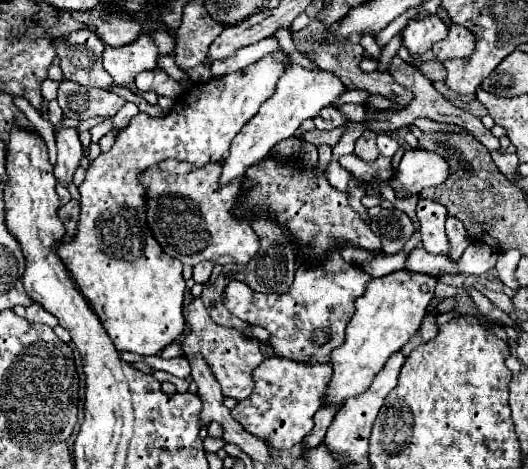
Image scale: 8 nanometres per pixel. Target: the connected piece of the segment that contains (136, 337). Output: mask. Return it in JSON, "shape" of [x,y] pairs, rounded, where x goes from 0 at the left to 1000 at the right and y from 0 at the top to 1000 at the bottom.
{"shape":[[[525,107],[525,115],[506,115],[464,149],[369,179],[335,209],[339,217],[331,217],[320,243],[305,252],[259,243],[244,260],[244,273],[222,290],[214,316],[172,345],[161,388],[150,397],[150,495],[134,516],[112,525],[112,546],[127,559],[142,606],[222,746],[301,759],[350,704],[350,597],[343,588],[343,559],[316,546],[278,486],[263,367],[316,337],[350,341],[369,354],[426,337],[453,277],[521,196],[521,179],[540,154],[544,132],[547,115]]]}

